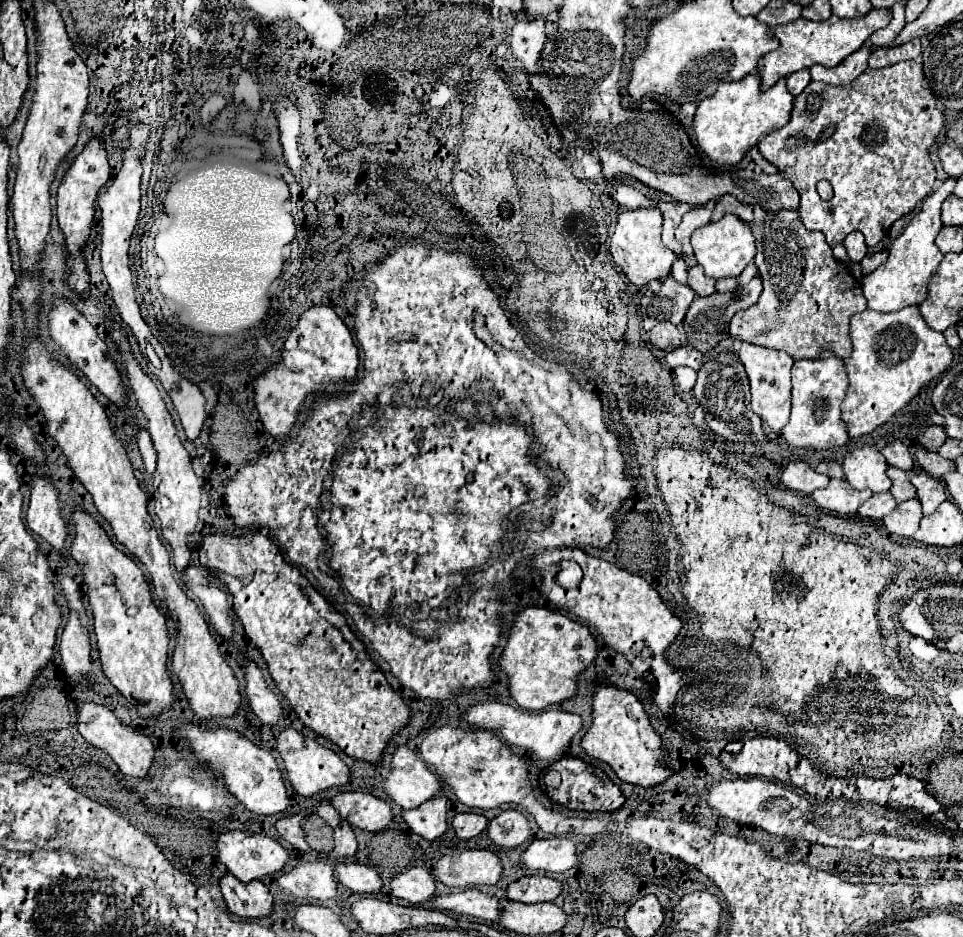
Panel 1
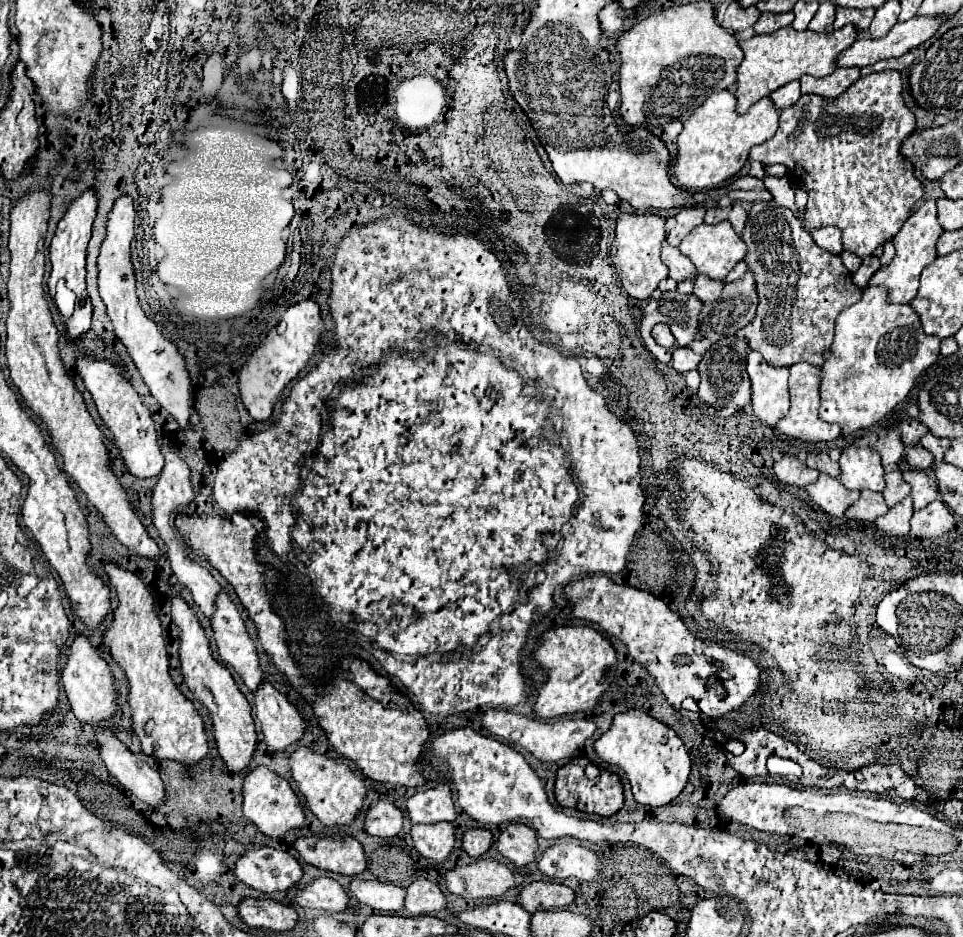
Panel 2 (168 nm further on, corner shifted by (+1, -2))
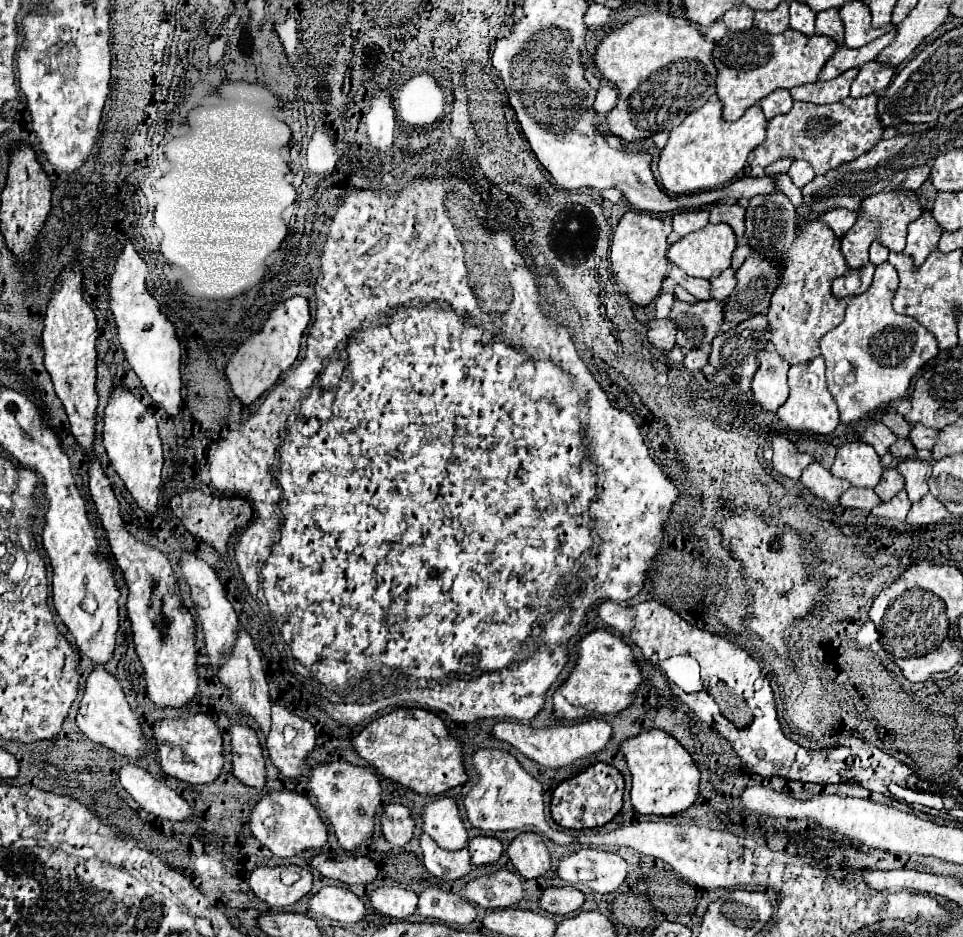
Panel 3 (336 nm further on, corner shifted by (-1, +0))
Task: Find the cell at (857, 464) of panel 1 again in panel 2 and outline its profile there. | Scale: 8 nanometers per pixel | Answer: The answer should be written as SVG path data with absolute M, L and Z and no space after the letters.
M848 446L840 456L840 482L850 490L884 490L884 470L880 454L872 448Z

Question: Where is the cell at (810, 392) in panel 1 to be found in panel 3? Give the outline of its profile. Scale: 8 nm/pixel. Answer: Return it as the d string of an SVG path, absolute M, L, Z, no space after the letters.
M818 356L814 360L790 366L788 372L788 384L790 384L790 398L784 406L778 408L778 418L792 430L810 430L814 434L830 434L838 424L838 408L832 400L828 388L826 388L826 376L824 376L824 360Z

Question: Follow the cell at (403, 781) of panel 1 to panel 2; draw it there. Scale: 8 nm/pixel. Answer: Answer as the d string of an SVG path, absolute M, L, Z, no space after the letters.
M440 784L436 788L420 788L414 796L408 798L406 808L412 824L434 824L434 822L454 824L456 820L454 800L446 784Z

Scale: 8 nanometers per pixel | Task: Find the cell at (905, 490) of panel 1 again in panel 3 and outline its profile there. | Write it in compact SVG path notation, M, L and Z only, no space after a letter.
M888 468L888 470L884 470L884 474L882 474L882 480L880 480L880 484L876 486L876 494L884 500L884 502L888 502L888 500L892 500L892 496L896 496L896 492L900 492L904 488L904 478L900 476L900 472L896 470L896 468Z

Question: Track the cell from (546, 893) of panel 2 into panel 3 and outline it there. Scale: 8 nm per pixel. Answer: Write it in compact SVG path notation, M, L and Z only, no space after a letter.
M550 886L542 892L538 906L550 914L568 914L582 906L584 894L574 886Z

